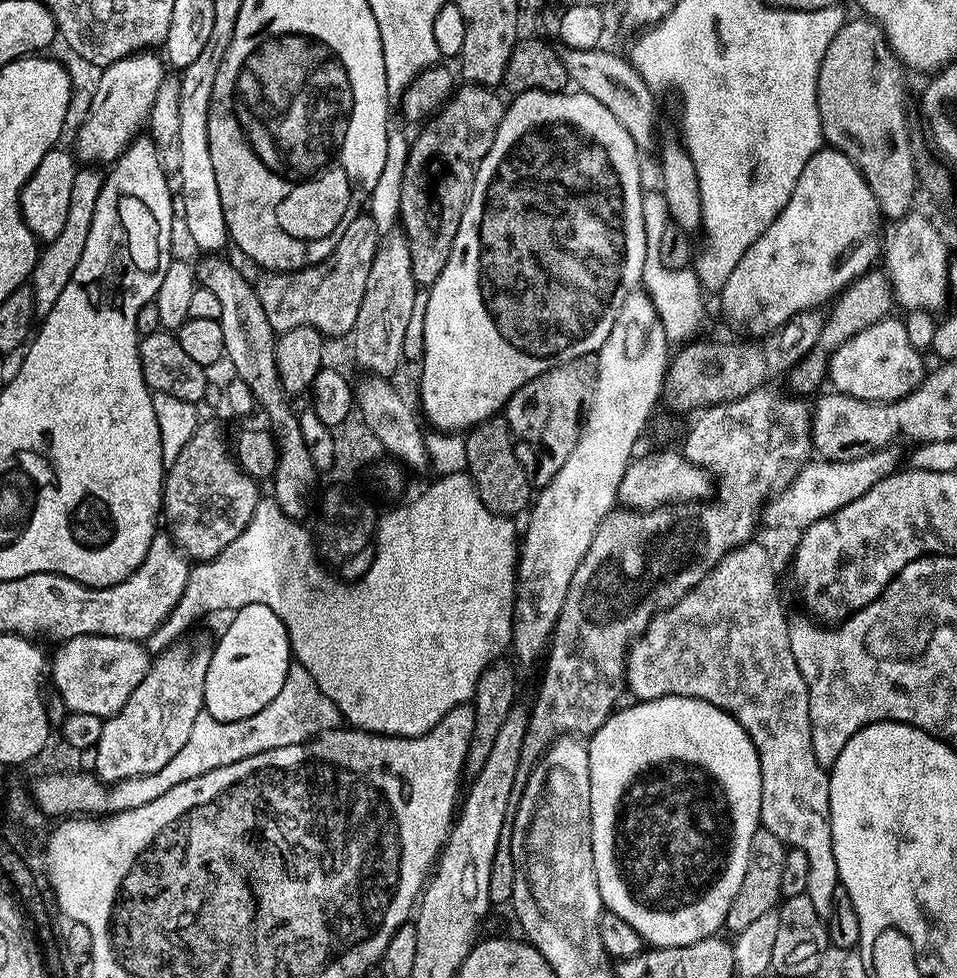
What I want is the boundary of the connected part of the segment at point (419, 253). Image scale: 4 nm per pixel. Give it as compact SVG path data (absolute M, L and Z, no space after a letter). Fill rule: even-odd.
M461 83L449 96L448 101L423 125L424 129L411 141L408 161L401 182L401 204L398 224L408 239L412 273L417 285L430 286L442 274L446 262L450 258L450 250L454 246L454 238L458 234L460 219L476 177L476 168L486 158L490 146L494 146L494 134L498 134L498 126L504 117L505 101L495 96L491 87L480 84Z

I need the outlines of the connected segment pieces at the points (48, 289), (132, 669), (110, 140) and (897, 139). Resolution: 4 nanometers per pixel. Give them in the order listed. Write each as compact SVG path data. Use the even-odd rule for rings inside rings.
M84 166L77 169L74 176L73 189L70 190L70 207L66 216L66 223L57 238L49 241L37 255L35 268L30 277L32 289L33 311L47 314L62 294L66 282L73 276L74 267L85 249L86 237L89 234L90 222L93 220L94 206L97 204L98 194L101 192L103 175L99 169Z
M76 635L65 641L50 662L50 680L69 711L107 719L125 705L151 664L147 647L117 636Z
M152 50L123 56L103 69L98 88L85 109L84 122L79 126L72 145L73 157L82 164L111 163L137 135L138 129L154 110L154 98L166 77L166 64Z
M857 16L852 20L847 19L843 26L838 30L838 34L831 39L830 44L826 48L826 53L820 60L818 74L818 90L816 91L816 101L818 102L818 114L820 115L820 125L824 131L824 139L831 147L837 148L842 154L846 154L846 158L850 158L850 162L854 162L854 166L862 174L862 178L870 186L870 190L874 194L874 198L878 202L881 213L885 217L888 216L892 222L897 222L909 212L913 211L912 195L915 194L916 188L918 192L918 164L912 161L912 140L908 137L908 118L904 110L904 71L903 65L897 59L896 54L888 45L888 40L881 31L879 25L875 21Z

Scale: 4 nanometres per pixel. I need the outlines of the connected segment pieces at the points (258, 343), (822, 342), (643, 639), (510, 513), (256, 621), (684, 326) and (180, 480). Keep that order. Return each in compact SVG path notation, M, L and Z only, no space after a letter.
M204 254L193 265L197 283L217 295L221 303L220 325L225 359L231 362L237 376L247 387L260 410L264 410L269 431L277 446L276 468L270 480L272 498L284 514L292 519L305 519L310 506L318 470L302 439L299 415L292 410L277 370L276 333L266 319L266 310L258 299L255 285L220 254Z
M869 270L860 275L857 280L850 281L841 290L839 296L835 297L831 307L827 309L822 334L818 334L818 342L812 347L812 353L803 360L799 360L792 367L792 371L788 373L786 383L793 388L791 391L800 398L808 398L808 395L811 397L813 394L819 393L821 391L820 383L823 385L826 380L828 359L832 356L832 351L838 346L842 346L842 342L854 338L854 334L866 330L866 326L889 319L891 312L888 311L891 308L894 308L892 286L883 271Z
M757 542L740 544L732 552L728 552L723 559L719 560L694 586L683 596L677 604L672 604L656 613L655 618L648 623L644 633L632 642L632 647L628 649L628 668L624 671L626 688L629 693L633 692L637 701L657 700L663 696L685 696L686 698L698 698L702 702L710 702L710 706L718 706L726 714L730 714L746 730L750 742L754 742L754 750L758 754L760 763L760 773L762 774L762 798L760 799L760 822L762 827L776 834L784 845L789 849L798 851L804 855L804 860L808 863L808 887L806 893L811 902L814 902L814 909L819 916L827 918L831 914L834 890L840 886L840 875L838 874L838 862L834 862L834 842L832 841L832 827L830 826L830 790L828 789L829 773L814 758L814 746L810 738L810 698L808 697L808 687L806 678L798 670L798 662L794 662L794 650L790 650L790 634L788 626L789 617L784 617L784 608L780 605L780 596L776 593L776 568L772 565L772 556Z
M497 414L490 420L483 420L464 436L464 440L466 442L464 462L466 471L472 477L484 505L499 516L512 518L515 517L515 512L522 511L523 513L533 503L534 484L530 479L529 469L528 472L524 469L524 464L516 453L518 444L512 435L512 427L507 419Z
M247 604L231 613L232 621L224 628L216 649L211 649L204 683L204 711L209 712L215 720L222 722L238 722L242 718L250 718L258 714L282 690L282 682L286 682L289 664L293 663L292 647L288 641L288 627L265 604Z
M646 223L646 261L643 262L643 289L651 297L658 310L663 329L671 343L677 344L689 341L698 333L697 330L704 318L705 291L700 284L700 277L689 267L682 270L670 270L661 266L661 242L662 234L667 225L665 223Z
M201 422L186 446L182 446L178 458L174 458L174 462L166 468L162 520L163 523L164 520L168 523L167 535L193 561L212 560L219 552L226 550L226 546L230 546L230 542L234 542L234 538L238 538L238 534L246 530L250 518L254 518L254 510L262 498L259 487L261 485L253 477L246 475L237 464L229 441L228 444L224 441L223 430L216 424Z

